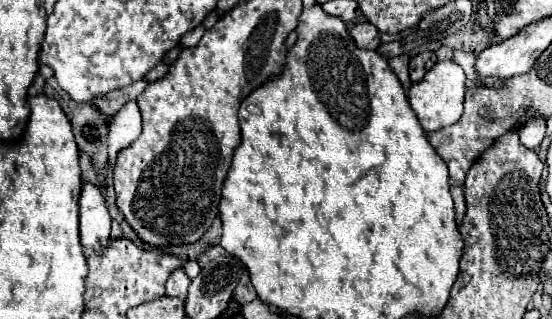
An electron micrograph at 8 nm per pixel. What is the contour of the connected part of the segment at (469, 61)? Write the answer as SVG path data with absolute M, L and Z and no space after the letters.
M461 50L454 51L454 60L463 68L466 78L472 82L476 82L476 72L474 69L476 57L472 54L466 53Z

